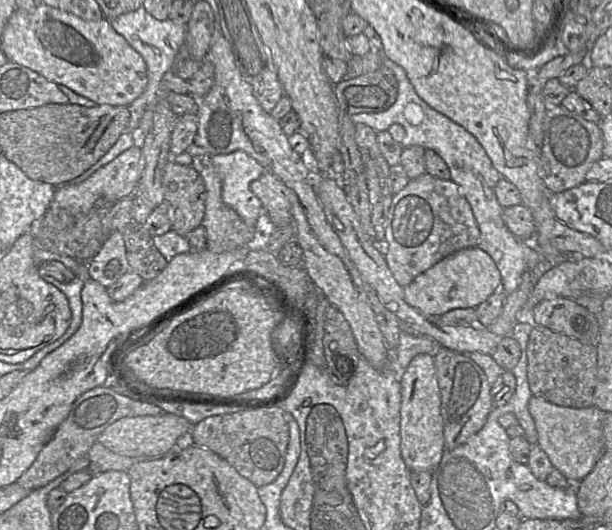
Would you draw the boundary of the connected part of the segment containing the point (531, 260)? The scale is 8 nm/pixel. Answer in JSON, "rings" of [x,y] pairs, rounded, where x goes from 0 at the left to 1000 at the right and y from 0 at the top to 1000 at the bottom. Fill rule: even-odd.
{"rings":[[[626,94],[618,96],[621,100],[623,121],[636,128],[650,153],[650,181],[644,196],[632,208],[613,213],[580,215],[574,219],[574,226],[578,234],[596,234],[616,249],[634,247],[634,242],[644,232],[654,234],[658,238],[663,249],[660,264],[654,270],[658,279],[670,275],[686,275],[694,283],[703,281],[711,285],[725,302],[735,321],[735,340],[747,347],[750,364],[765,379],[771,392],[775,409],[784,434],[784,447],[779,466],[799,479],[809,494],[819,519],[819,543],[815,547],[820,547],[825,557],[835,555],[850,538],[856,515],[863,509],[871,508],[886,489],[886,485],[873,462],[866,458],[866,455],[855,455],[842,447],[832,436],[822,417],[820,402],[824,392],[814,383],[809,368],[809,351],[812,343],[820,336],[820,330],[807,317],[801,298],[794,291],[791,279],[779,266],[779,262],[755,238],[748,236],[732,221],[703,202],[680,175],[662,132],[654,123],[636,111]],[[748,304],[757,304],[760,308],[758,317],[747,313]]]}

